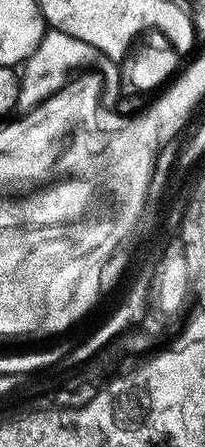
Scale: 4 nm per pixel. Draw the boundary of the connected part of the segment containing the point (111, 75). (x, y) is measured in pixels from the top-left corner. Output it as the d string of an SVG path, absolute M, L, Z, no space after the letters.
M47 28L36 51L32 51L30 58L21 66L17 112L22 115L29 113L30 110L44 103L50 96L70 83L75 75L81 74L83 71L93 71L102 76L100 104L105 109L113 110L118 98L124 93L124 88L122 88L122 85L124 87L124 77L121 72L118 74L118 68L120 68L119 62L104 55L89 43L84 43L84 39L72 39L72 35L64 35L64 31Z

